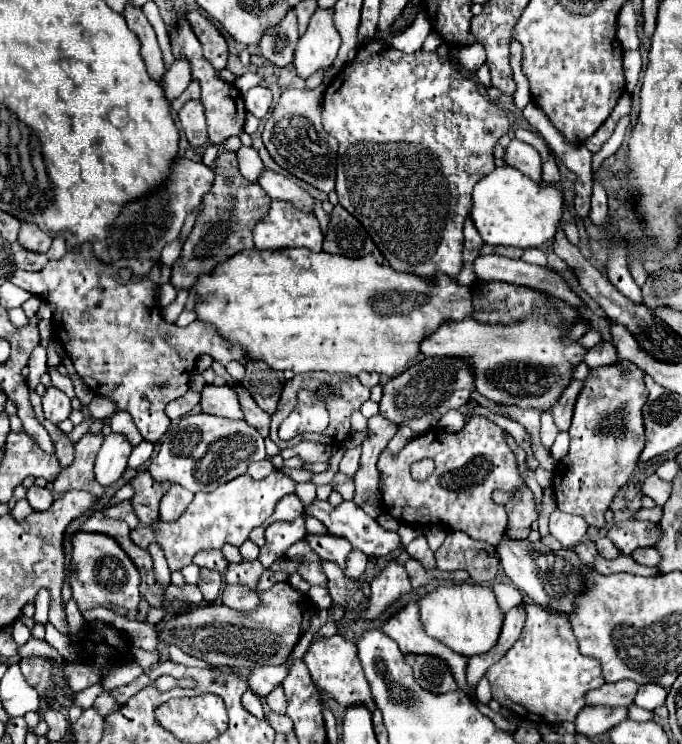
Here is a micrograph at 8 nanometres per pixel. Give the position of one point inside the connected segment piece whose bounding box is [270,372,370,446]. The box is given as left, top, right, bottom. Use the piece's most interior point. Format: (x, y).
(342, 395)

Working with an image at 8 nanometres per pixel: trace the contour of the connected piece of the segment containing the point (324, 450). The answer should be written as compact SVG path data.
M302 440L296 446L284 448L280 452L280 456L284 460L288 460L292 456L300 456L304 462L326 462L330 458L330 454L332 454L332 446L324 446L324 444L310 442L310 440Z

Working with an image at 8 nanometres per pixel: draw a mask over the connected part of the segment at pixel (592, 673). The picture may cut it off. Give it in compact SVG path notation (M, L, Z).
M526 602L524 608L526 624L522 628L522 636L502 656L502 660L486 672L492 698L500 702L500 706L516 712L516 716L536 724L558 724L564 720L574 722L576 714L584 708L584 694L604 684L600 664L598 660L580 654L566 614L552 612L552 608L544 608L534 602Z

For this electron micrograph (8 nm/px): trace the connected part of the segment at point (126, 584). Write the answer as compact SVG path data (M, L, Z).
M78 532L72 538L72 558L70 558L70 588L72 598L78 602L80 612L92 610L96 606L116 606L126 612L136 610L140 602L140 574L136 566L128 560L124 550L106 534Z

